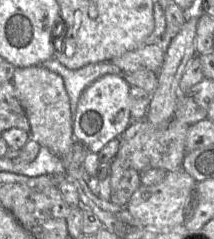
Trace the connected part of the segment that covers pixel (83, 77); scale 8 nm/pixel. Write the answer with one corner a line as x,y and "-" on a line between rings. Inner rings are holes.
52,58
43,62
41,66
62,77
70,100
72,120
75,118
81,94
91,83
106,74
117,74
123,77
122,70
110,61
91,63
80,69
72,70
62,65
56,58

